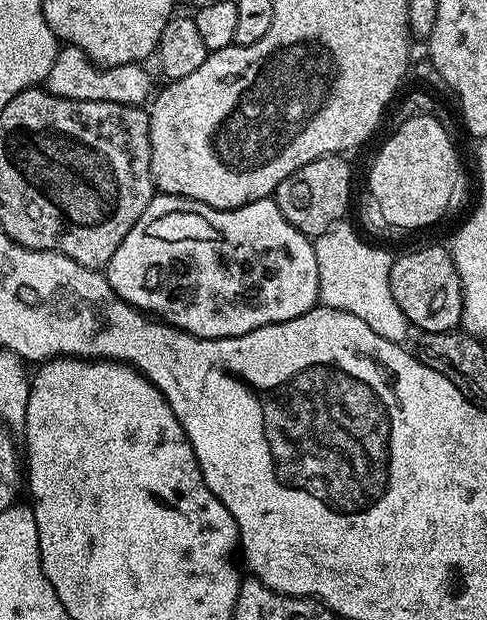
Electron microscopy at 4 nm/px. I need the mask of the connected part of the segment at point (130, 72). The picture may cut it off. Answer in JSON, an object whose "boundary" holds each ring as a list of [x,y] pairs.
{"boundary":[[[75,44],[59,47],[56,62],[52,62],[52,70],[48,70],[44,81],[46,91],[56,98],[68,98],[80,102],[116,102],[117,104],[133,104],[142,106],[151,99],[150,76],[141,63],[125,64],[104,68],[95,64]]]}

